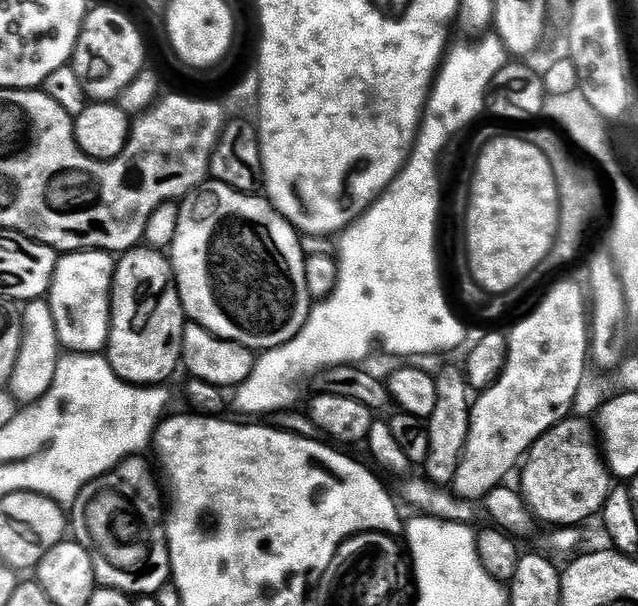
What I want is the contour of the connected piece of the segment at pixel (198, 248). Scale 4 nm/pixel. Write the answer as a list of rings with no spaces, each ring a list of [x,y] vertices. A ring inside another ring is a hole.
[[[211,179],[202,185],[196,185],[193,192],[182,198],[181,204],[178,206],[178,208],[180,207],[179,214],[174,218],[177,223],[177,231],[169,250],[169,260],[173,280],[176,287],[179,288],[179,298],[183,304],[184,314],[194,324],[205,327],[210,333],[217,335],[221,339],[229,339],[233,343],[241,343],[253,351],[266,351],[289,343],[289,339],[293,339],[297,335],[297,331],[301,331],[301,327],[305,327],[305,323],[311,314],[313,298],[305,283],[305,263],[307,262],[307,257],[305,252],[303,253],[302,243],[299,242],[301,240],[300,234],[294,225],[288,223],[272,207],[266,196],[255,196],[254,192],[242,193],[233,188],[232,185],[226,184],[219,179]]]

